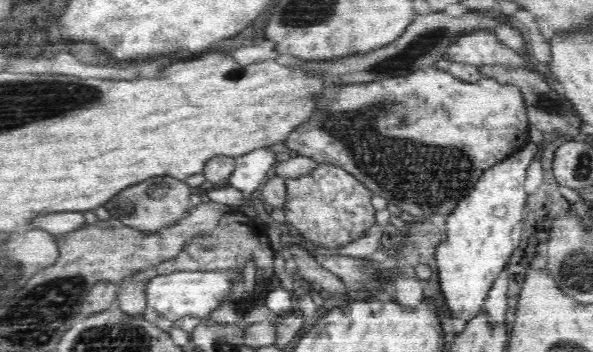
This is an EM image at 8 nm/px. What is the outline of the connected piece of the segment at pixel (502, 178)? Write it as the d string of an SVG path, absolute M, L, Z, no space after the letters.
M528 139L519 150L508 155L506 159L502 159L500 163L496 163L494 167L486 169L482 173L482 177L478 179L476 187L470 191L470 195L462 198L454 211L451 211L447 217L447 232L435 249L435 258L438 266L440 290L446 297L446 305L448 305L448 310L450 310L450 314L454 315L454 318L461 317L468 323L470 315L480 311L480 307L483 307L482 303L484 303L484 299L487 299L488 292L496 281L497 275L506 266L515 250L510 234L512 234L513 228L523 220L522 209L526 205L527 198L524 181L530 163L538 155L538 149L541 148Z

